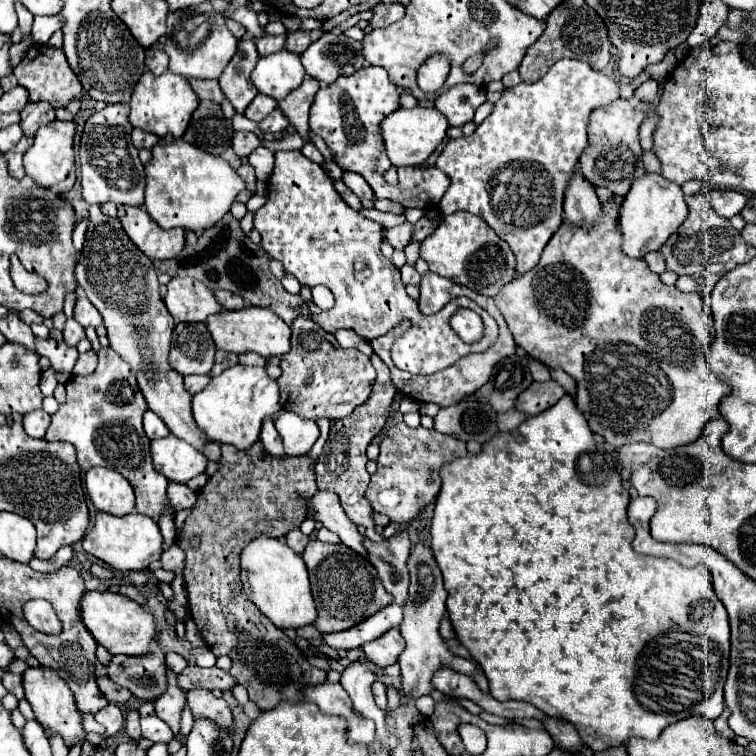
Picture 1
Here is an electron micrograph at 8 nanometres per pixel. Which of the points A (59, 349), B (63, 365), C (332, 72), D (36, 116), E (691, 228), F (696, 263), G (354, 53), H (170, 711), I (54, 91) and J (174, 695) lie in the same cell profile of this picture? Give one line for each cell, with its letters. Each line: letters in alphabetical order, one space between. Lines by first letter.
A B
C G
D
E F
H J
I

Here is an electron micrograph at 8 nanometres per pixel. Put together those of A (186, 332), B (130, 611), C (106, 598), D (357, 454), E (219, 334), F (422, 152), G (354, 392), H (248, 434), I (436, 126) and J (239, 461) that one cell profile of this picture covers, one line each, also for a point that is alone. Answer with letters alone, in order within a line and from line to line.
A
B C
D
E
F I
G
H
J

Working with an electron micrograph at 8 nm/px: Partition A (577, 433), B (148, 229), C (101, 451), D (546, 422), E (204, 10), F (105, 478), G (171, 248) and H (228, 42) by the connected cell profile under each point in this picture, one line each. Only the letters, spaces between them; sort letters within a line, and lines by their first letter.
A D
B G
C
E H
F

